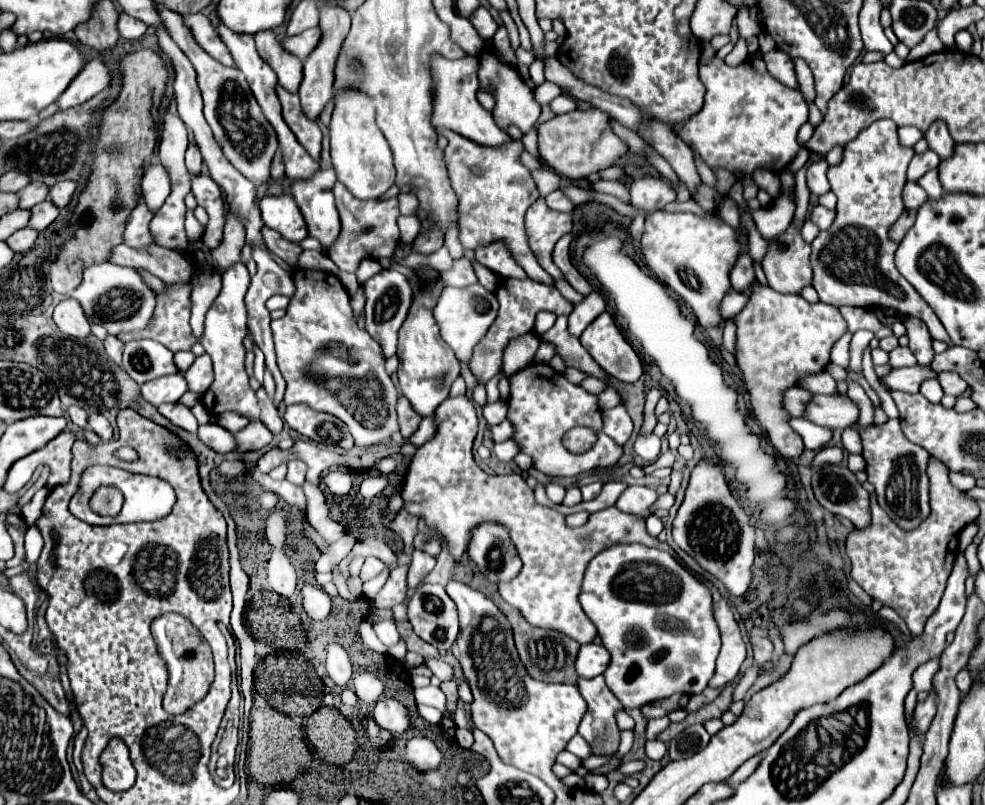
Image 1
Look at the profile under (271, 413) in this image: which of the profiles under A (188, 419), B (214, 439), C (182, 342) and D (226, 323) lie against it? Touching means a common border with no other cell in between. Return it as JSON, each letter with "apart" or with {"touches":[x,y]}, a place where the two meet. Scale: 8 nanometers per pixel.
{"A":"apart","B":"apart","C":"apart","D":{"touches":[258,404]}}

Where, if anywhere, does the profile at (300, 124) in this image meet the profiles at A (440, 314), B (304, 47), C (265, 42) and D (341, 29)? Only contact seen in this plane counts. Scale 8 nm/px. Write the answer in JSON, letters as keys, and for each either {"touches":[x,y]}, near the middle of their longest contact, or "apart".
{"A":"apart","B":"apart","C":{"touches":[286,90]},"D":{"touches":[304,111]}}

